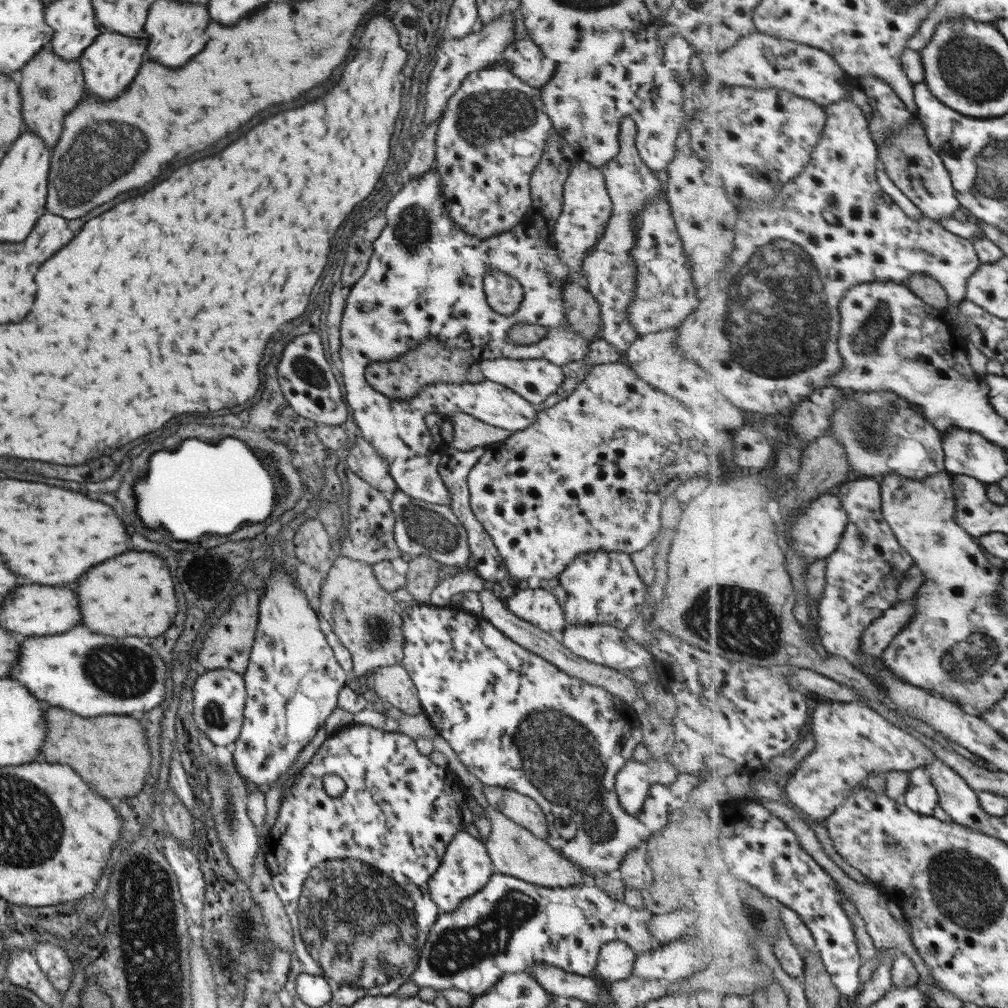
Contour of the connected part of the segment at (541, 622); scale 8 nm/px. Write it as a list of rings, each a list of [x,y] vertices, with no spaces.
[[[542,587],[522,589],[505,600],[510,612],[544,632],[563,631],[566,627],[563,608],[554,593]]]

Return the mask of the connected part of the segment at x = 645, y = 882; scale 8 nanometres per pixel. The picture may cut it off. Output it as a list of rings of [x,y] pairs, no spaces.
[[[642,840],[642,843],[630,853],[626,853],[626,858],[620,863],[619,871],[622,880],[627,888],[636,890],[646,890],[654,880],[654,874],[650,865],[646,862],[648,855],[648,841]]]

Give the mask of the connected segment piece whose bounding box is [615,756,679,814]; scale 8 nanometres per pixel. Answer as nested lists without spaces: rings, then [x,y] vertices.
[[[668,756],[652,757],[646,762],[635,759],[626,763],[615,778],[615,789],[626,812],[640,812],[650,788],[654,784],[672,785],[679,772]]]

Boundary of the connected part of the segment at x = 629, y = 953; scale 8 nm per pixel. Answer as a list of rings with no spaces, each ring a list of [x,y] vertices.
[[[612,940],[600,949],[596,975],[605,985],[619,982],[633,974],[636,953],[620,940]]]

